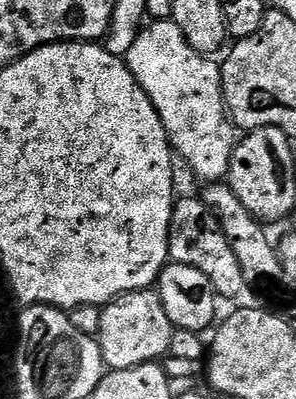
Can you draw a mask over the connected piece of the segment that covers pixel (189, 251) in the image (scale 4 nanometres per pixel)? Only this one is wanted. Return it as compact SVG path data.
M180 197L176 201L169 232L169 258L171 262L189 264L189 268L205 272L205 276L209 276L209 284L213 284L220 299L235 298L242 290L248 289L245 276L241 272L241 264L237 264L233 248L229 248L229 240L219 226L219 219L211 213L202 197Z

